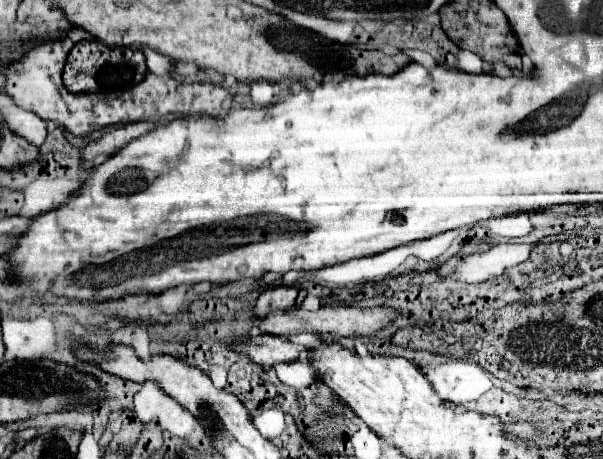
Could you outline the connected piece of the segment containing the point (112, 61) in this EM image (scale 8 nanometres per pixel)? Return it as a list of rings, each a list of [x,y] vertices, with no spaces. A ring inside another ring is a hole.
[[[78,41],[72,51],[68,53],[66,67],[62,73],[64,87],[70,93],[114,93],[124,91],[136,85],[136,53],[128,47],[108,47],[104,43],[92,43],[92,41]],[[122,53],[122,55],[120,55]]]

